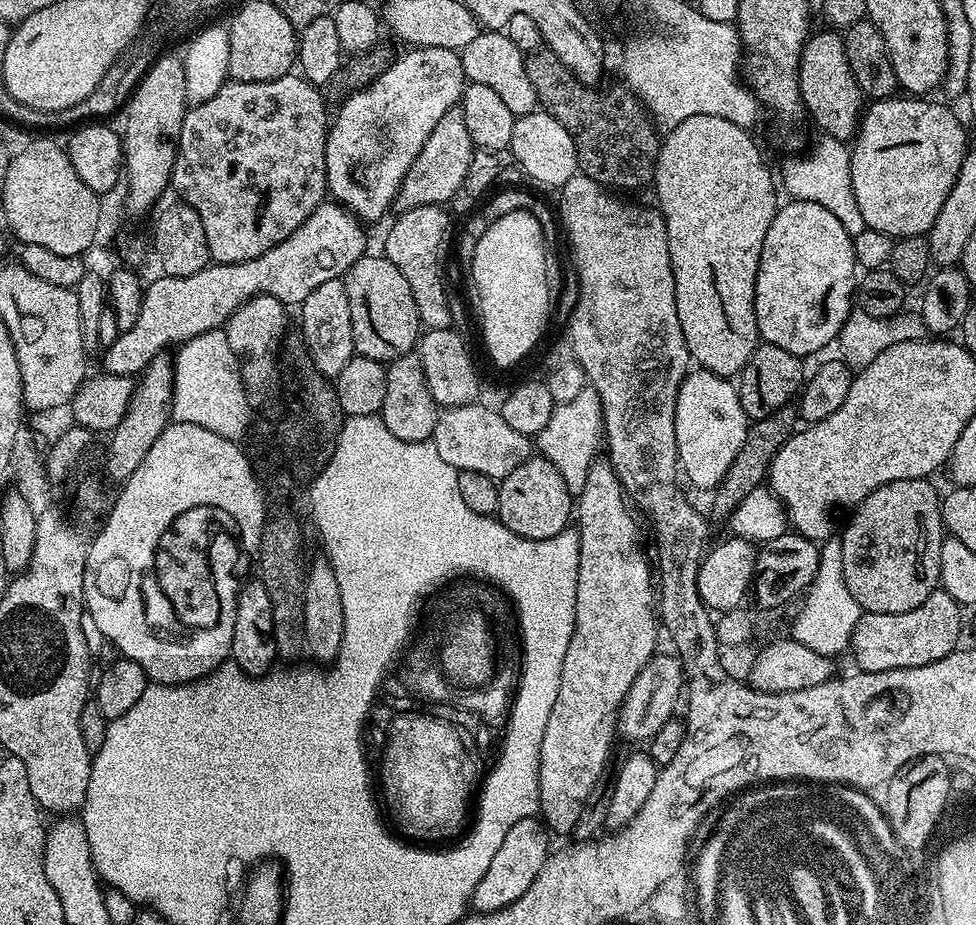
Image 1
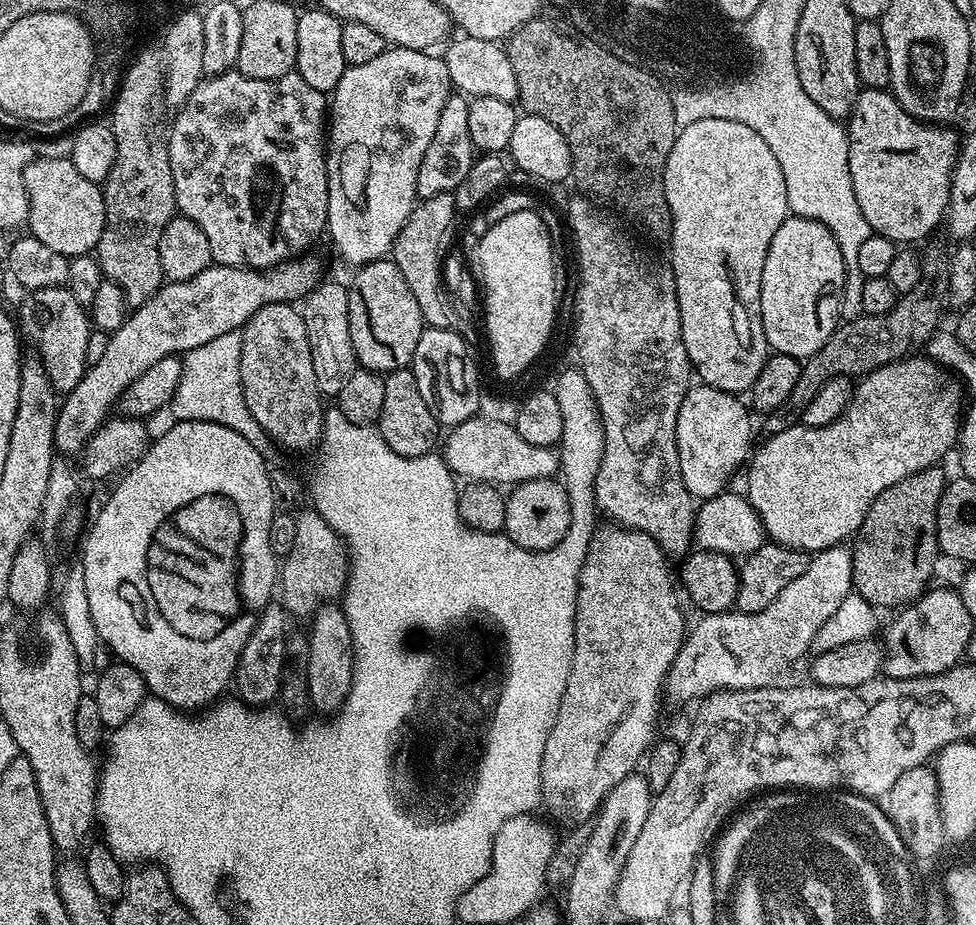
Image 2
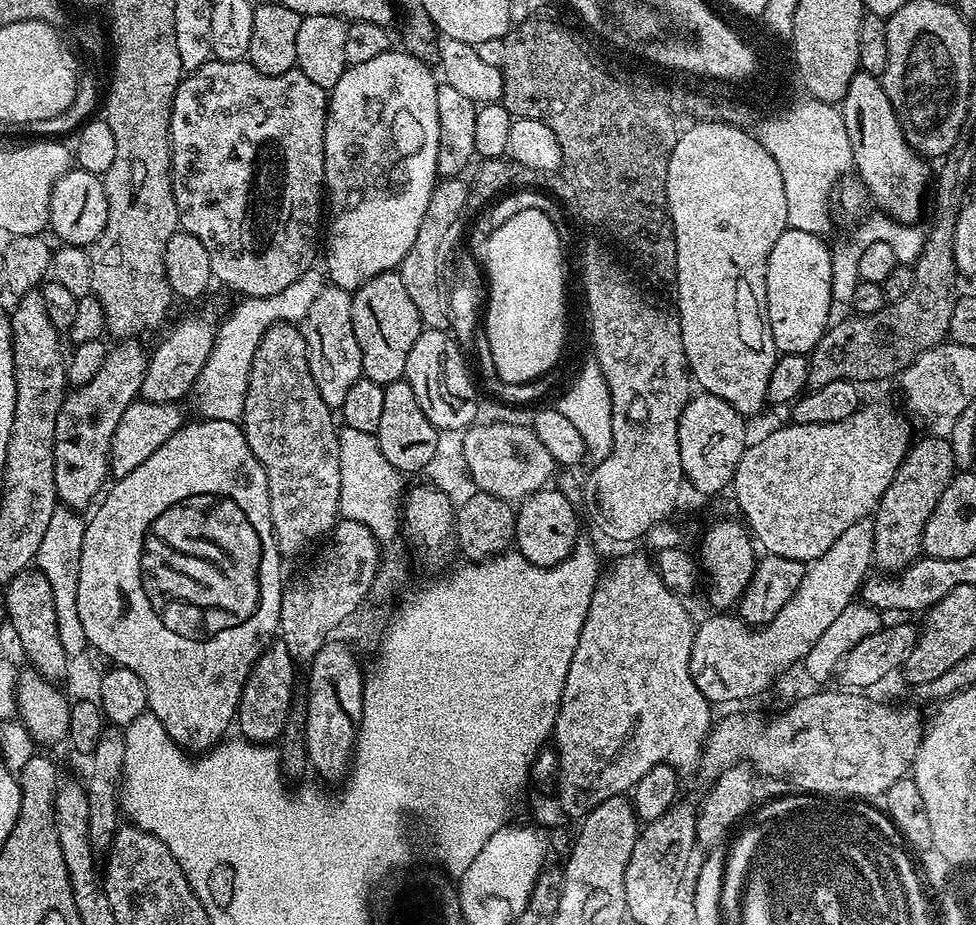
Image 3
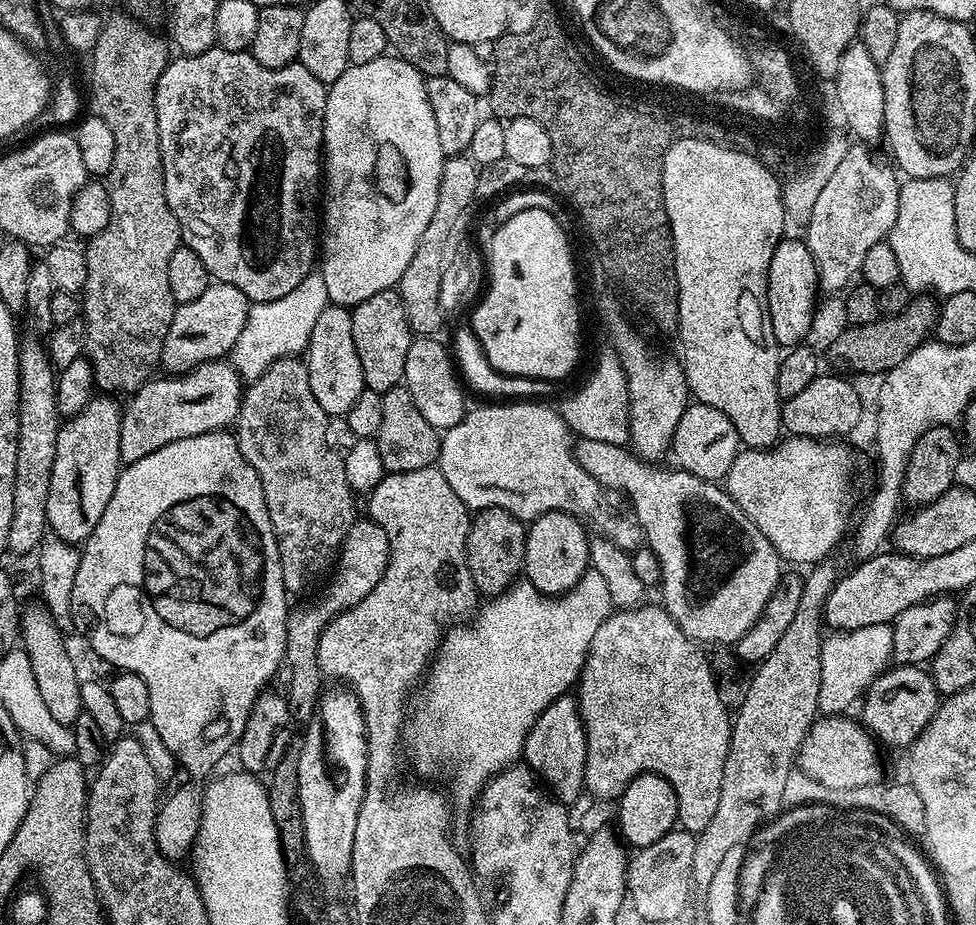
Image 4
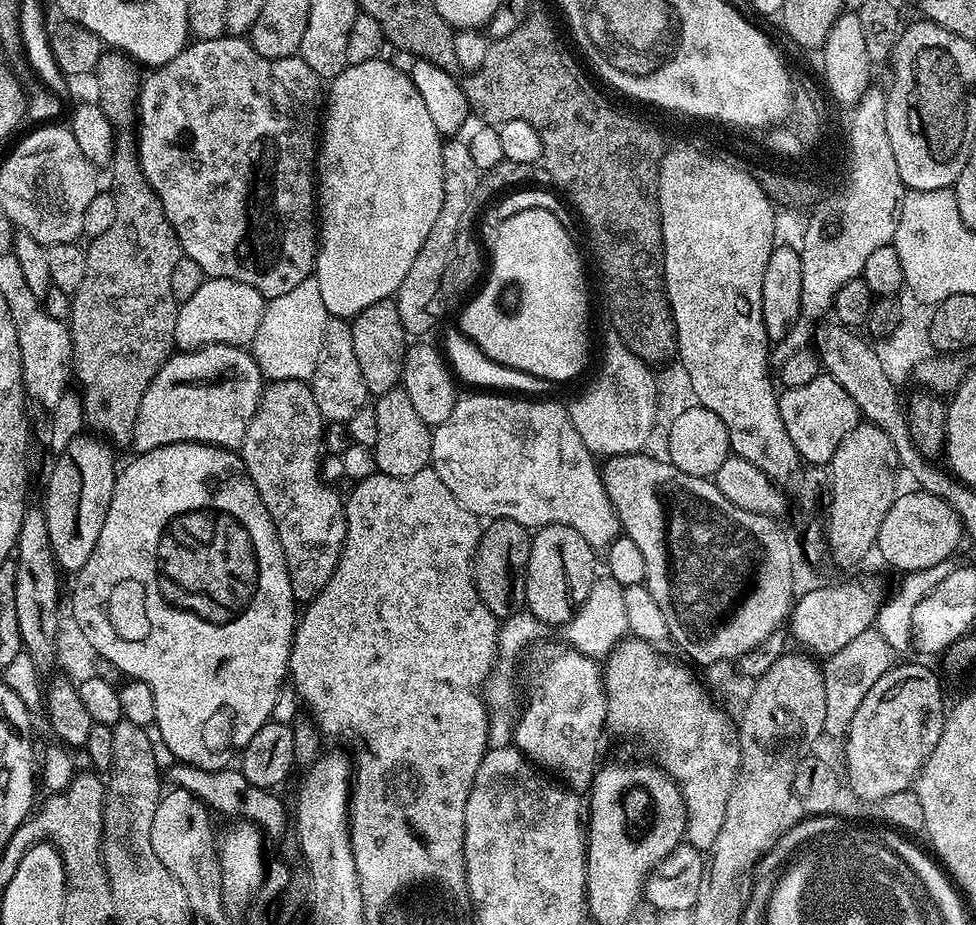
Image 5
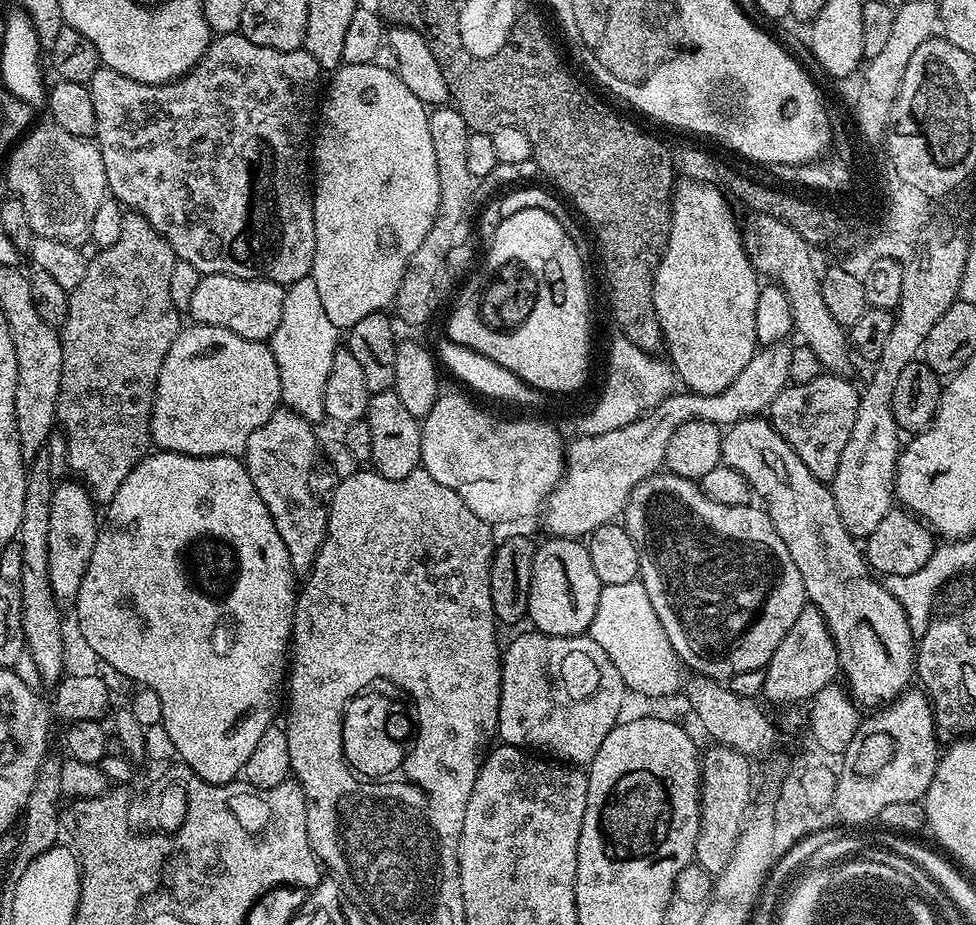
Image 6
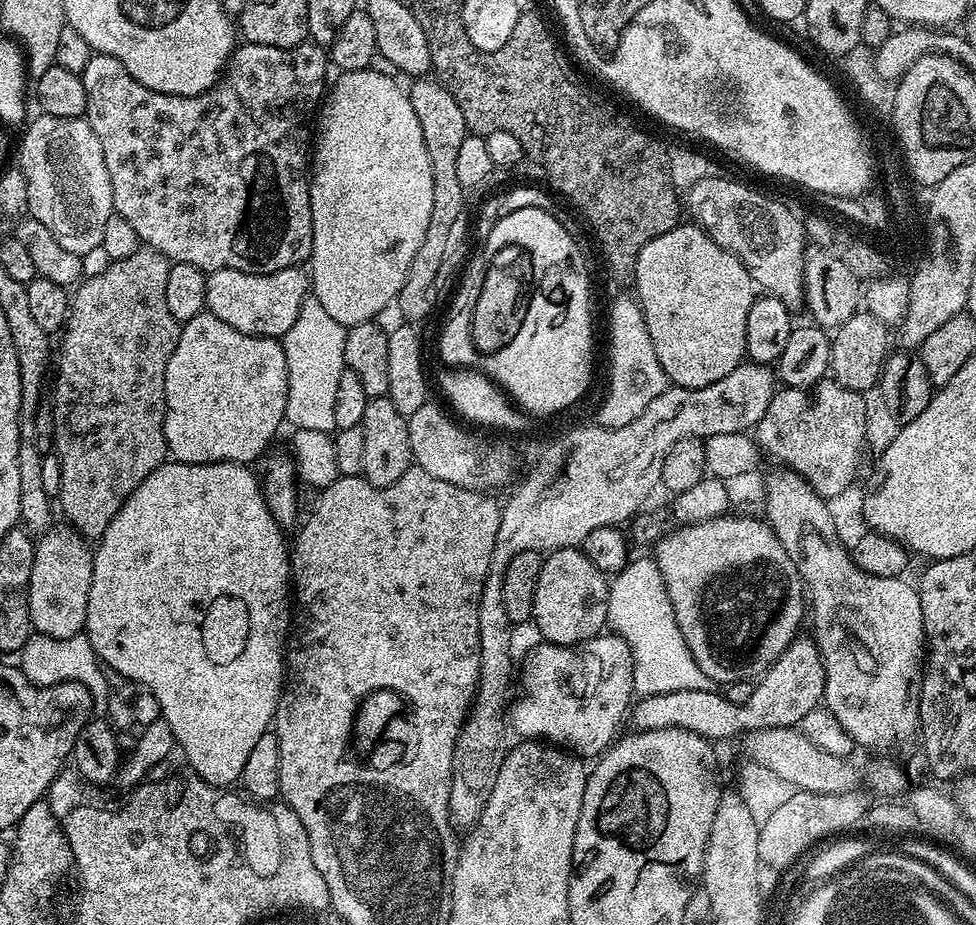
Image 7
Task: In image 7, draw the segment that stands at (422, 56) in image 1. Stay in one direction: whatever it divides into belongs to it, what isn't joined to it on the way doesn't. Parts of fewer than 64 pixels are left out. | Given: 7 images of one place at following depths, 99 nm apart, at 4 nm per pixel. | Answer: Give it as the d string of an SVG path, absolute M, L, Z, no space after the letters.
M365 70L363 72L345 72L337 75L336 85L327 89L322 101L322 107L318 112L318 135L314 140L314 155L310 160L310 214L312 215L312 255L310 257L310 292L322 304L323 309L330 314L334 321L343 324L346 329L350 329L356 324L366 324L377 319L376 315L387 306L388 303L395 301L402 290L402 282L406 282L406 270L410 270L410 262L414 262L414 254L418 254L418 246L422 246L422 238L426 238L426 226L430 226L430 210L434 210L434 178L430 170L430 154L426 154L426 142L422 138L422 126L418 122L418 114L414 114L414 106L410 106L410 98L407 91L399 88L390 77L384 72L377 70Z

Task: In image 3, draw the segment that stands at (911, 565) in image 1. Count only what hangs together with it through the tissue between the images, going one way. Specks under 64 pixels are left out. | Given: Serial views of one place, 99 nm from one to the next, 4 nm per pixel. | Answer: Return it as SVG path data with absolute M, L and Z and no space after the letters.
M947 435L924 436L909 447L874 513L874 564L877 569L895 574L918 559L926 522L956 473L954 452Z

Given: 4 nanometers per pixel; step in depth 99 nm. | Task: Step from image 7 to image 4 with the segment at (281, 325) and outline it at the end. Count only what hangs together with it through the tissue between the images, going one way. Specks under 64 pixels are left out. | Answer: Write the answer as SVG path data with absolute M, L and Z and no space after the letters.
M219 282L209 283L208 288L202 290L201 296L194 298L194 302L177 304L176 313L170 322L170 330L166 330L166 342L162 342L159 367L164 368L163 371L168 374L187 374L212 360L224 360L237 342L243 326L246 325L249 307L250 302L246 294L242 294L238 286Z

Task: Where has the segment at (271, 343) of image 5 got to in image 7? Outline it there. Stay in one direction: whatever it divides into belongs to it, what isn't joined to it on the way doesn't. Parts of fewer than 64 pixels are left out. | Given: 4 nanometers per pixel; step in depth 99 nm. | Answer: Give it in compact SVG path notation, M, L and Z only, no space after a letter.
M316 297L304 300L298 321L282 337L286 354L285 376L287 406L285 421L297 431L331 433L336 428L334 405L337 397L338 379L346 370L345 334L343 324L334 321L323 309Z

